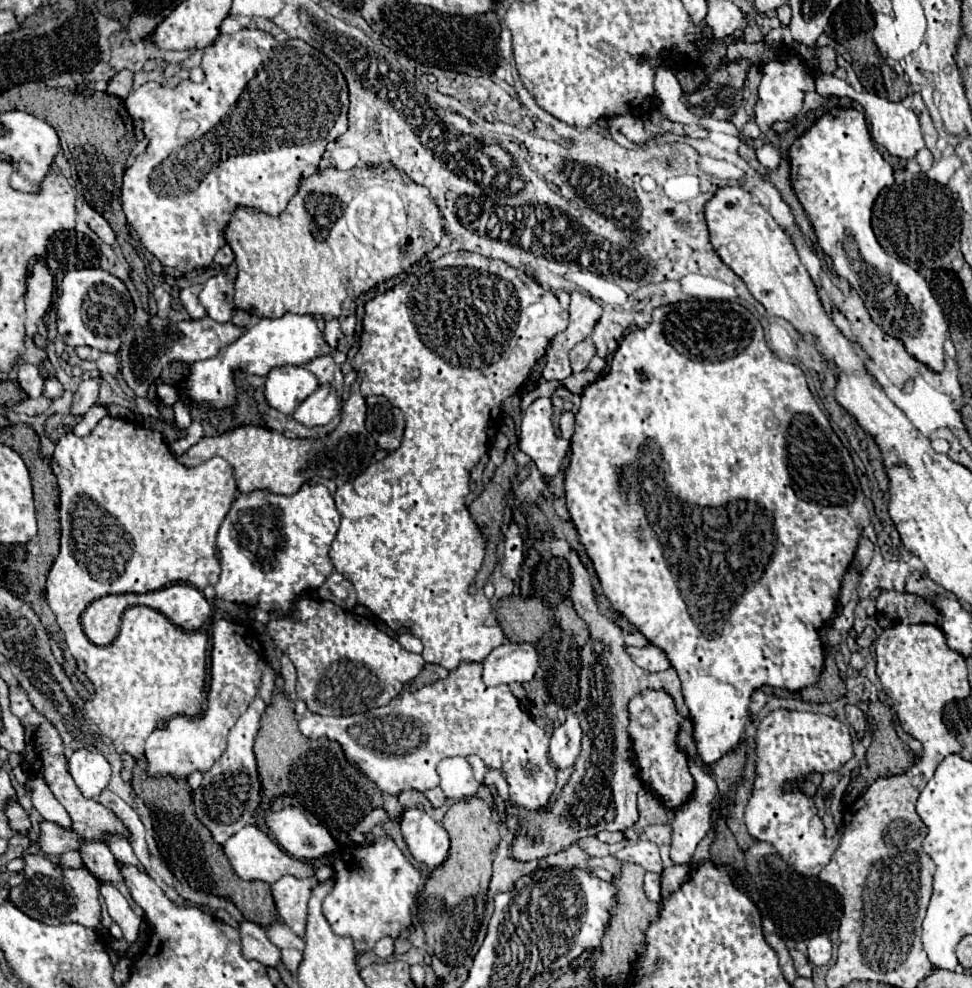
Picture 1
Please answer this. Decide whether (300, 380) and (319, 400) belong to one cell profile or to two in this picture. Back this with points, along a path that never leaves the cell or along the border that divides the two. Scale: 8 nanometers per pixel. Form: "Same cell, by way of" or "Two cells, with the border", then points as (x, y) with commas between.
Two cells, with the border (291, 414), (294, 413), (302, 401), (305, 401), (314, 391), (317, 391), (321, 384)

